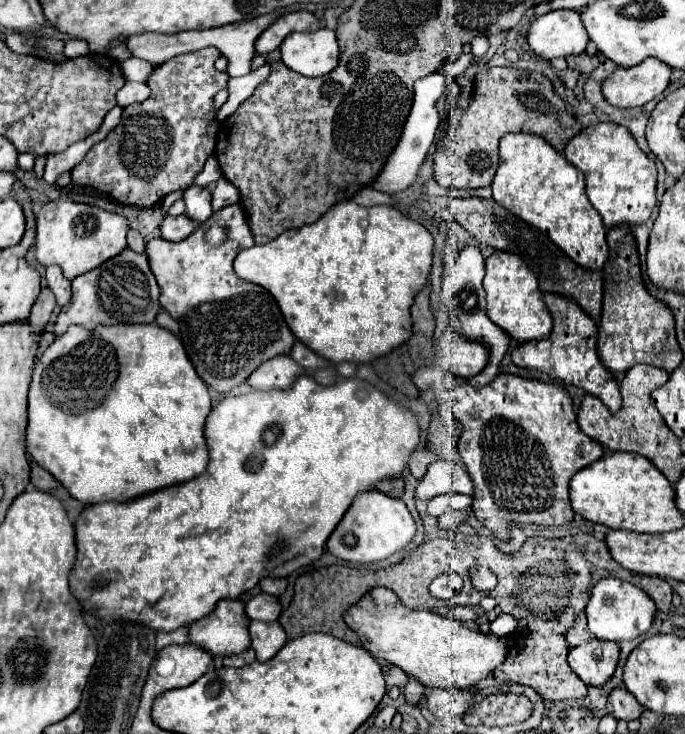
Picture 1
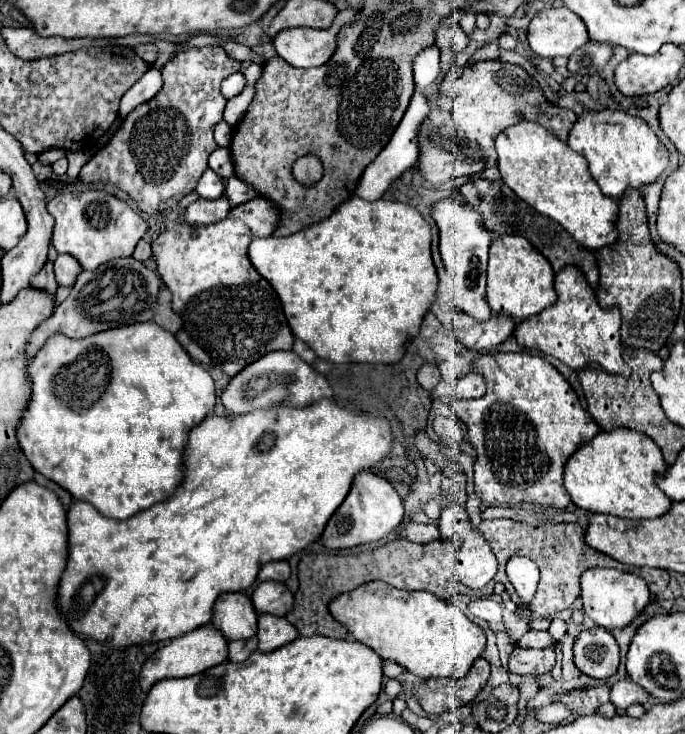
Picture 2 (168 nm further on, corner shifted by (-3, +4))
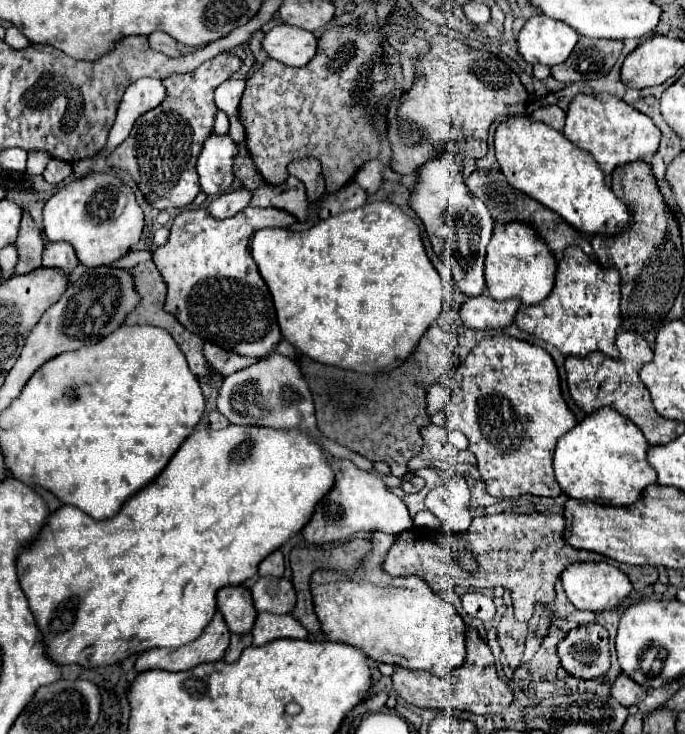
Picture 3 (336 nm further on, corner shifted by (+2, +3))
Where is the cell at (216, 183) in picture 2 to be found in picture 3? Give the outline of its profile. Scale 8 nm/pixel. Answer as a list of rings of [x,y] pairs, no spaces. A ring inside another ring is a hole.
[[[210,132],[206,138],[202,152],[198,156],[198,176],[200,188],[208,196],[224,194],[234,182],[234,158],[238,154],[236,142],[230,134],[216,134]]]

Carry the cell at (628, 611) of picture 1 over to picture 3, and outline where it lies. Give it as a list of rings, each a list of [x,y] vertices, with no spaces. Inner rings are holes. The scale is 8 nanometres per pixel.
[[[578,562],[570,564],[562,572],[562,586],[568,596],[568,600],[578,608],[578,610],[608,610],[616,608],[632,590],[632,584],[624,572],[620,572],[616,566],[606,564],[606,562]]]

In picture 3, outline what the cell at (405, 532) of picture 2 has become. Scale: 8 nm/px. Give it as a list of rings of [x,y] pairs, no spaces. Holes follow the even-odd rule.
[[[374,532],[370,538],[372,552],[364,556],[356,568],[356,576],[360,580],[354,580],[350,576],[344,576],[340,570],[316,570],[310,580],[312,598],[314,598],[314,610],[320,620],[322,632],[328,636],[328,640],[334,642],[346,642],[354,648],[360,648],[368,658],[382,664],[394,664],[402,668],[412,670],[426,670],[436,676],[446,676],[452,668],[458,668],[464,664],[466,648],[464,648],[464,636],[466,636],[466,624],[456,612],[456,608],[434,594],[430,586],[418,578],[418,576],[396,576],[390,578],[382,564],[384,564],[384,548],[390,548],[394,542],[392,534]]]

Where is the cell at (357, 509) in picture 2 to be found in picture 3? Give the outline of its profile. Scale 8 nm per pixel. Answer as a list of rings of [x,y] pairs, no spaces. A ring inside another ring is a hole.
[[[328,458],[328,464],[334,470],[334,486],[316,504],[312,518],[302,528],[302,536],[310,544],[334,542],[340,538],[348,538],[360,530],[362,532],[382,530],[388,534],[400,534],[406,528],[414,526],[406,504],[398,496],[394,496],[378,476],[360,470],[352,460],[344,458]]]

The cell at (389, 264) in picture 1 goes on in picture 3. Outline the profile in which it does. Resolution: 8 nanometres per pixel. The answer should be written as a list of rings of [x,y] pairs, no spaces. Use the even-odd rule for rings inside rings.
[[[368,202],[360,208],[356,208],[356,210],[348,210],[348,212],[342,212],[338,216],[332,216],[328,220],[322,220],[322,222],[314,224],[312,228],[304,230],[304,232],[291,232],[286,228],[264,228],[258,234],[254,234],[254,238],[250,242],[250,248],[252,248],[252,256],[258,264],[258,270],[260,270],[264,282],[268,284],[268,288],[272,292],[274,306],[276,306],[276,316],[278,316],[278,326],[280,326],[282,336],[296,350],[300,350],[302,354],[310,356],[316,362],[322,362],[322,364],[328,364],[328,366],[340,366],[340,368],[346,368],[346,370],[358,370],[358,372],[376,372],[376,370],[384,370],[388,366],[398,366],[402,360],[406,360],[406,356],[410,356],[410,352],[414,352],[422,334],[432,326],[432,322],[440,314],[442,294],[444,294],[442,278],[426,256],[418,226],[414,224],[414,220],[410,216],[406,216],[392,202]]]

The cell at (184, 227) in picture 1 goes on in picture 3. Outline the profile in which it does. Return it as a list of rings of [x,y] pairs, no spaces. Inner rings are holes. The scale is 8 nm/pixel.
[[[242,188],[236,192],[226,192],[220,198],[212,200],[208,210],[214,218],[230,218],[230,216],[238,214],[240,210],[244,210],[250,204],[250,200],[252,200],[252,192]]]

